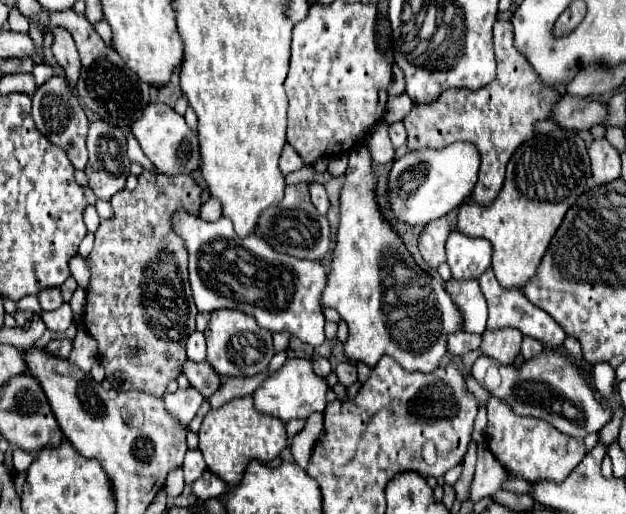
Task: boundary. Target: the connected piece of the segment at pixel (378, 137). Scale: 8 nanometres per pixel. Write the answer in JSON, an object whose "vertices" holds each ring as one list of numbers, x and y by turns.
{"vertices":[[376,123,376,127,370,131,372,139,372,151,370,151,372,161,376,164,386,164,394,161,395,149,388,137,388,125,386,123]]}

